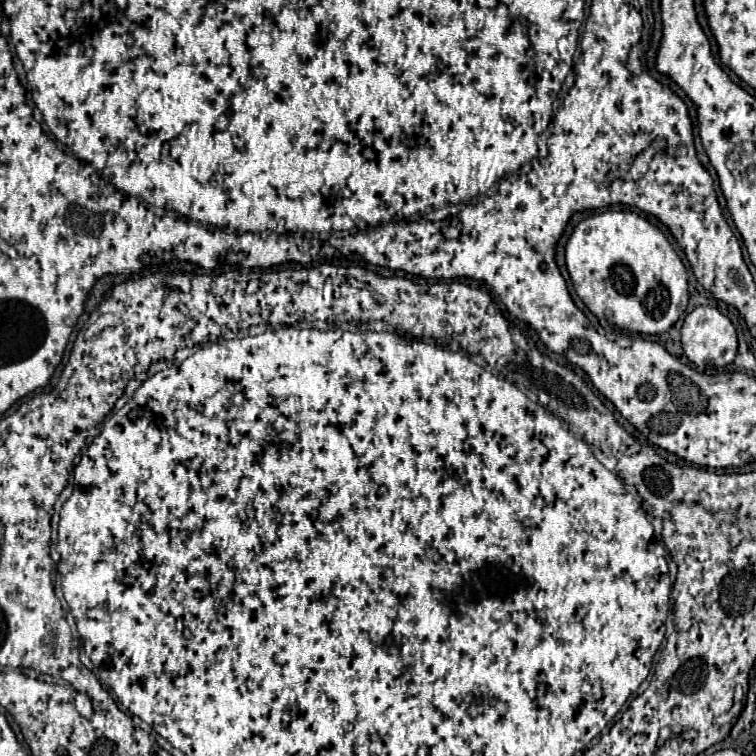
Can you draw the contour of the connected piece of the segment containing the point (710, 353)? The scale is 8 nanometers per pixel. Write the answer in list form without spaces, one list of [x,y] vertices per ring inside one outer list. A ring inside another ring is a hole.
[[[699,305],[685,317],[681,327],[681,343],[687,359],[695,365],[703,365],[707,361],[713,361],[715,365],[729,365],[737,355],[737,333],[733,323],[709,305]]]

